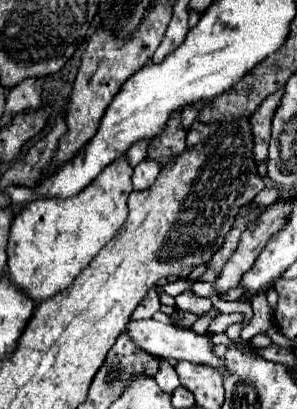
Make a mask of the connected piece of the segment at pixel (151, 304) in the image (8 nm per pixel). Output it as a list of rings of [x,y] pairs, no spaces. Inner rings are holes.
[[[166,278],[158,280],[158,284],[154,288],[150,288],[150,292],[144,296],[144,300],[138,304],[138,308],[132,314],[132,320],[144,320],[144,318],[152,318],[158,310],[160,310],[160,300],[158,300],[158,288],[166,284]]]

